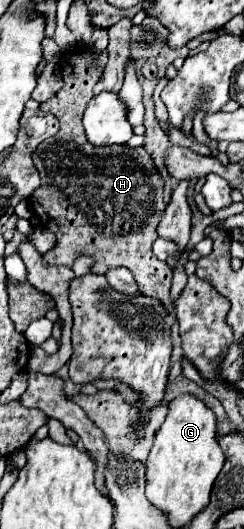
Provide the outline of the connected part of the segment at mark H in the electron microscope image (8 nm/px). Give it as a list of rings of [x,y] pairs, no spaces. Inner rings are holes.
[[[88,48],[82,52],[96,58],[96,62],[90,64],[78,50],[64,52],[58,62],[64,86],[54,98],[40,104],[40,110],[54,112],[60,120],[60,132],[44,140],[34,154],[42,186],[32,194],[30,206],[42,226],[56,236],[56,246],[42,254],[42,262],[46,266],[72,268],[78,256],[90,256],[94,260],[94,274],[104,274],[114,266],[126,266],[134,274],[142,294],[154,296],[170,308],[172,268],[152,252],[152,244],[158,238],[156,228],[166,210],[164,178],[144,148],[130,148],[126,144],[94,146],[88,142],[82,128],[82,112],[94,97],[93,88],[102,76],[106,52],[92,52]]]

